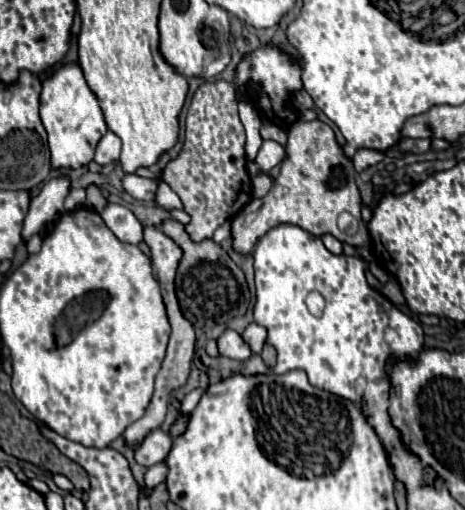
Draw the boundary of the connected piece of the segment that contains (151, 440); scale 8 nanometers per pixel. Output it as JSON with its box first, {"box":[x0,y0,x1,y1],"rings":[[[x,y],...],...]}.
{"box":[135,429,173,467],"rings":[[[155,429],[145,437],[143,445],[139,449],[135,449],[135,459],[137,459],[137,463],[141,463],[145,467],[163,463],[165,457],[169,455],[171,445],[173,445],[173,439],[165,431]]]}

